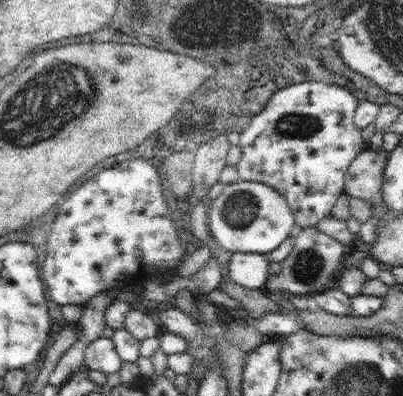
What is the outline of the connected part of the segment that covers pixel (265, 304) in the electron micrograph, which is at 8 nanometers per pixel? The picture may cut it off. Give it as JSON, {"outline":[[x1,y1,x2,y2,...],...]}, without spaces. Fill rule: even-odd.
{"outline":[[231,277,223,280,219,284,219,288,224,290,231,298,237,299,239,306,242,306,255,319,257,315,262,313,271,313,271,311,285,311,279,304,273,302,267,296,267,292,263,294,262,289,254,289,241,286,233,281]]}

